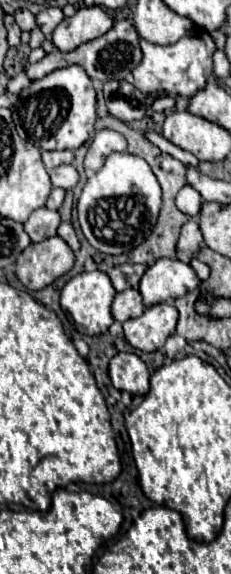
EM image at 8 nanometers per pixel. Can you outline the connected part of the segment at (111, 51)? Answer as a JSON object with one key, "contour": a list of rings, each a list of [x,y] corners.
{"contour":[[[122,18],[122,20],[116,20],[114,26],[104,36],[94,38],[94,40],[78,46],[72,52],[54,50],[54,52],[46,54],[44,60],[40,60],[38,64],[26,64],[26,72],[28,72],[30,80],[38,80],[38,78],[44,78],[46,74],[50,74],[52,70],[72,66],[74,62],[86,62],[86,74],[90,78],[98,78],[98,80],[106,82],[106,80],[124,80],[140,64],[140,60],[142,60],[142,52],[140,52],[140,44],[138,44],[138,32],[128,20]]]}

